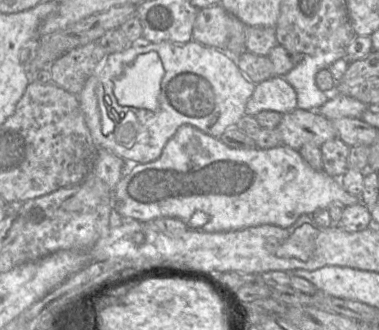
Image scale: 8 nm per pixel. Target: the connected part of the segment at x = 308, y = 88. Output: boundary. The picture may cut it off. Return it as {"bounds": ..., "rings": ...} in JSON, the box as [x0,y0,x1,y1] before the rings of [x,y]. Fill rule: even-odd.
{"bounds":[285,48,346,109],"rings":[[[346,48],[306,55],[285,76],[285,80],[295,89],[297,108],[318,109],[330,98],[331,94],[320,90],[316,84],[316,74],[328,68],[335,61],[346,58]]]}

